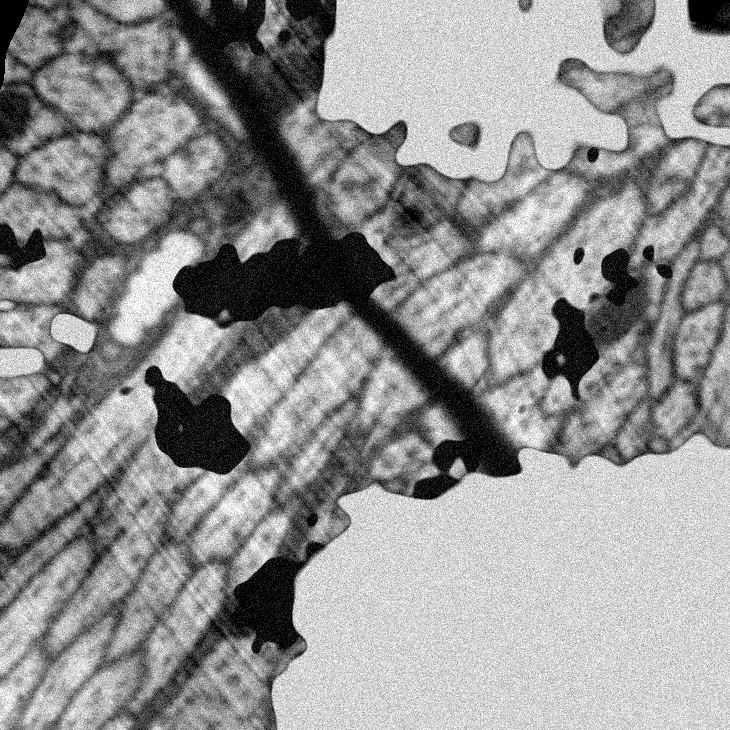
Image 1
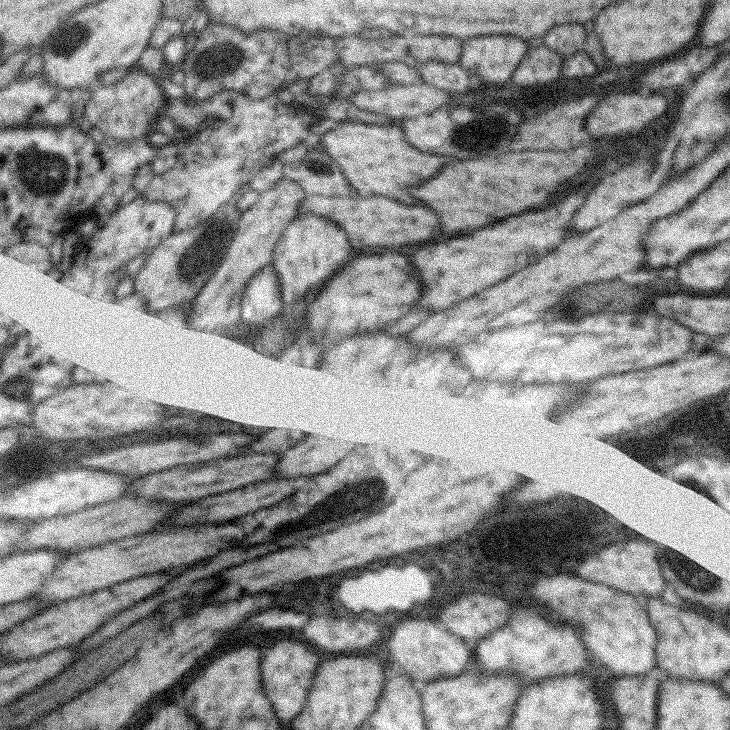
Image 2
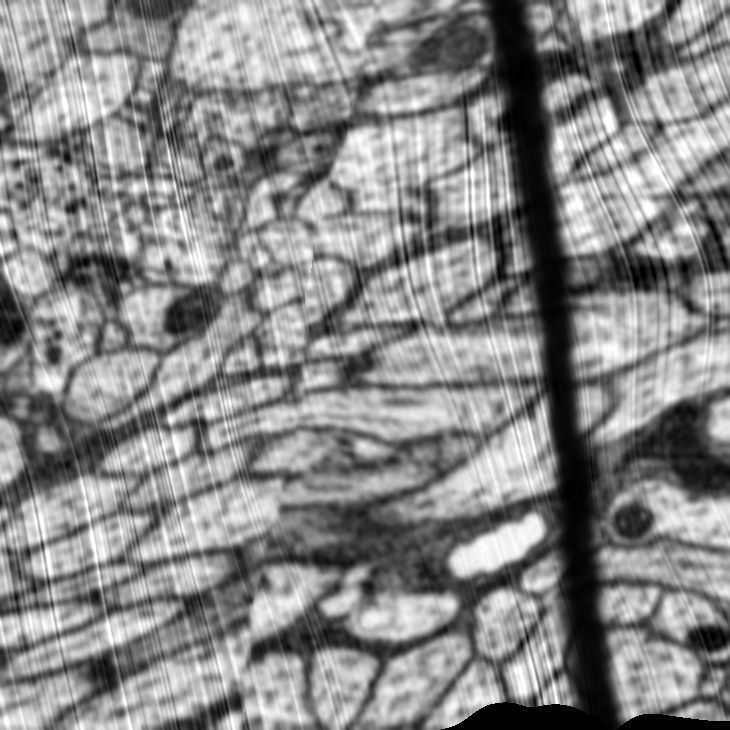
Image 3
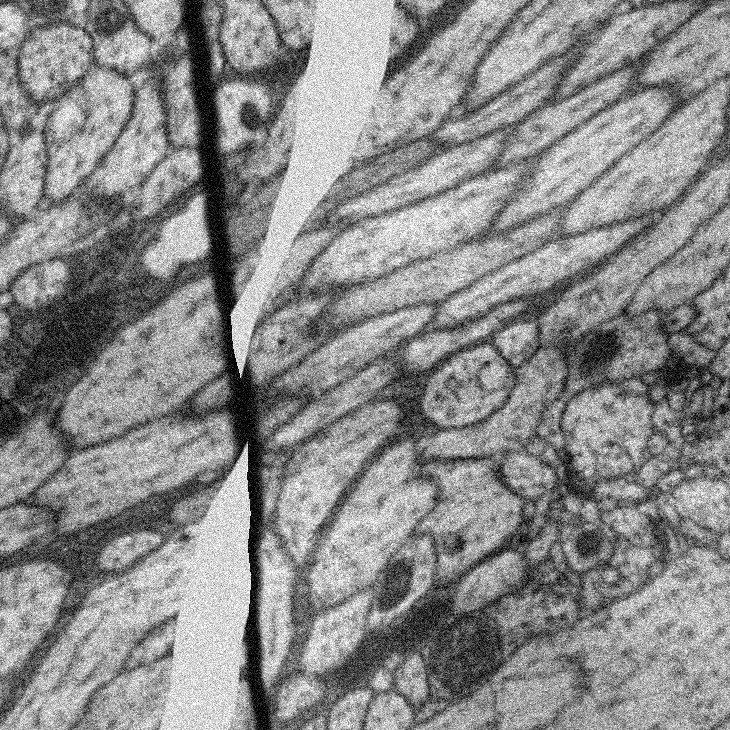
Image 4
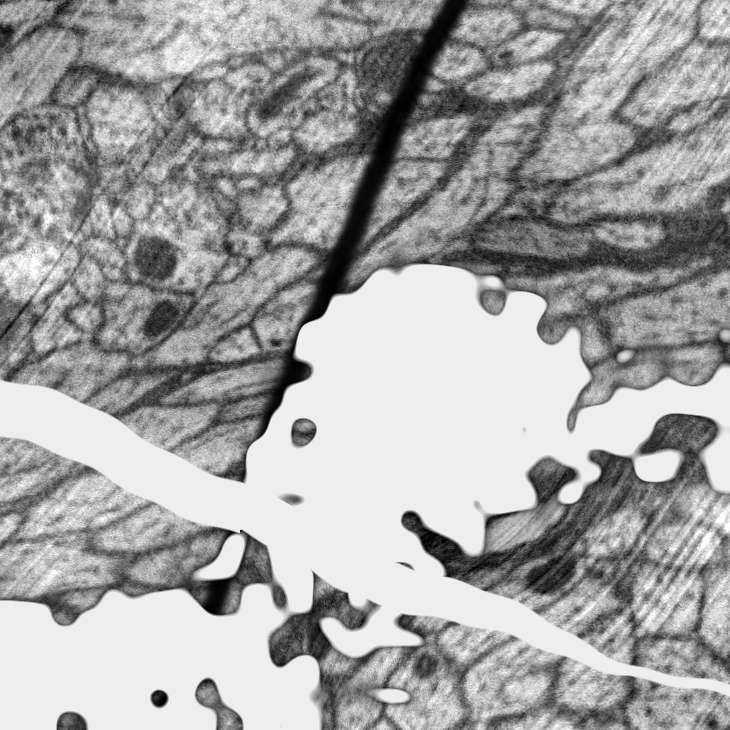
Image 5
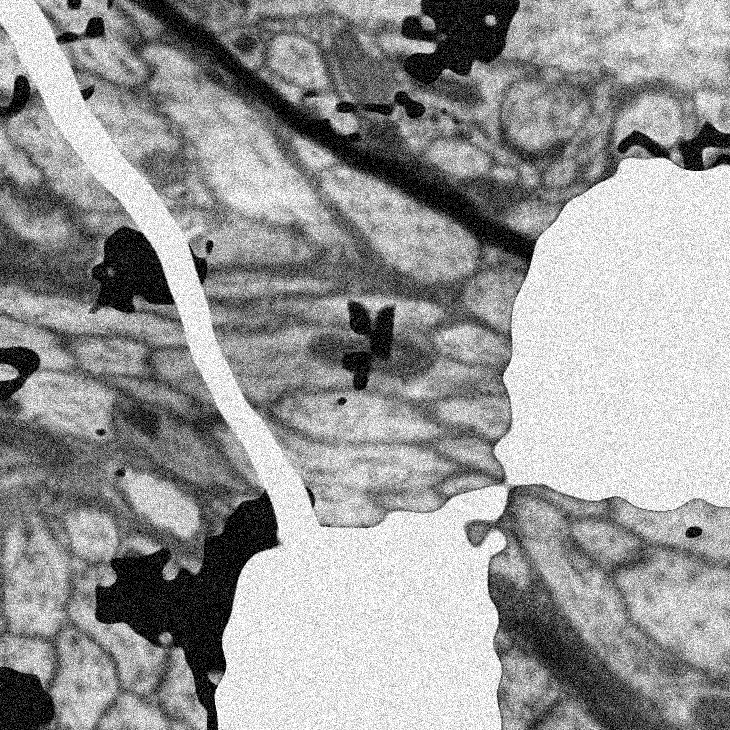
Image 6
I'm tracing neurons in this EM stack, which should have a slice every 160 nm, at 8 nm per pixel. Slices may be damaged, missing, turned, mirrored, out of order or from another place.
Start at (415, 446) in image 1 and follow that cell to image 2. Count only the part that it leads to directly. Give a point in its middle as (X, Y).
(262, 297)

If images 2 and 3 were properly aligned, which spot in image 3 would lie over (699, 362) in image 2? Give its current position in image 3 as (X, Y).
(670, 361)

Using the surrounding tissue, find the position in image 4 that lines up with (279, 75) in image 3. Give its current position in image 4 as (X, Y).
(577, 633)

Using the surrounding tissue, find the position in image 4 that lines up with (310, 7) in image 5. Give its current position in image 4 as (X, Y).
(595, 667)

